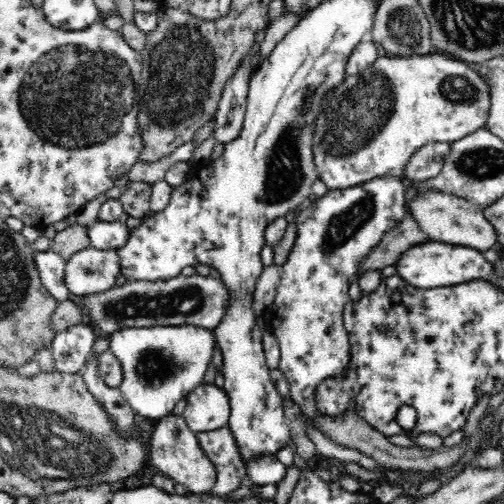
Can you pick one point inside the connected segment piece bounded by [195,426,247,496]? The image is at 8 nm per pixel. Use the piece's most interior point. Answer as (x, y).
(220, 447)

